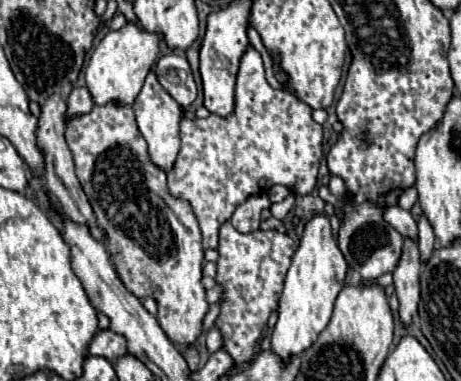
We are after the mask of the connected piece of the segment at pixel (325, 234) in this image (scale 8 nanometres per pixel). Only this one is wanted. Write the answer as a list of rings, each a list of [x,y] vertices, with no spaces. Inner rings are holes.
[[[315,212],[311,220],[305,222],[295,254],[291,256],[291,266],[285,276],[285,288],[279,298],[279,320],[271,336],[271,350],[287,360],[293,354],[305,352],[327,326],[333,302],[341,292],[347,276],[347,262],[337,248],[327,214]]]

